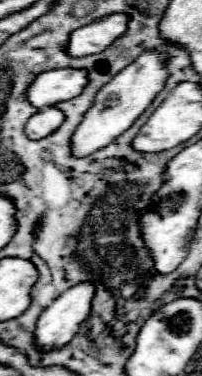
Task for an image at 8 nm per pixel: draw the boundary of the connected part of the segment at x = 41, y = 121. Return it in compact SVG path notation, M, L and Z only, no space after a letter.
M47 106L43 108L41 112L33 114L29 120L27 120L27 126L25 126L25 134L31 138L31 140L41 140L49 134L53 134L61 124L65 122L65 114L55 108L55 106Z

